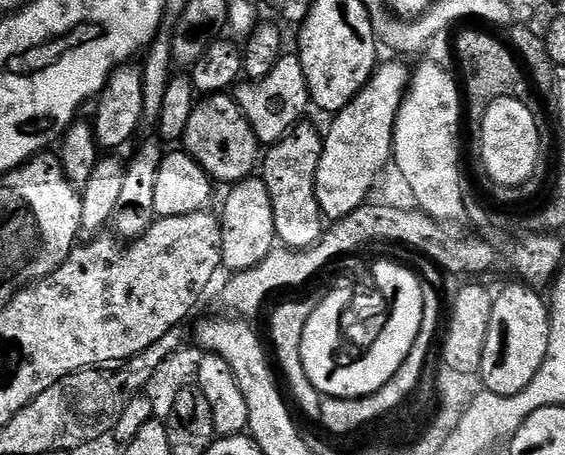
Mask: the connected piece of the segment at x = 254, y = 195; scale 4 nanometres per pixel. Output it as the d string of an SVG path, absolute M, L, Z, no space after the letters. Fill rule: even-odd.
M250 176L236 183L225 198L225 207L219 210L221 219L221 260L229 272L250 270L261 263L275 248L275 216L271 212L271 196L260 177Z

